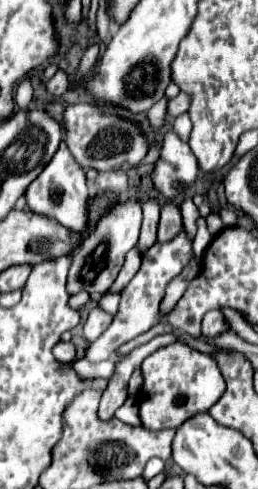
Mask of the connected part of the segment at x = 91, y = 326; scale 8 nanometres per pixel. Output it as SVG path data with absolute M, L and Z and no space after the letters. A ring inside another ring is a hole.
M95 306L91 312L89 312L89 318L85 322L85 340L91 344L95 342L103 330L107 330L107 326L111 324L113 316L107 314L101 306Z

